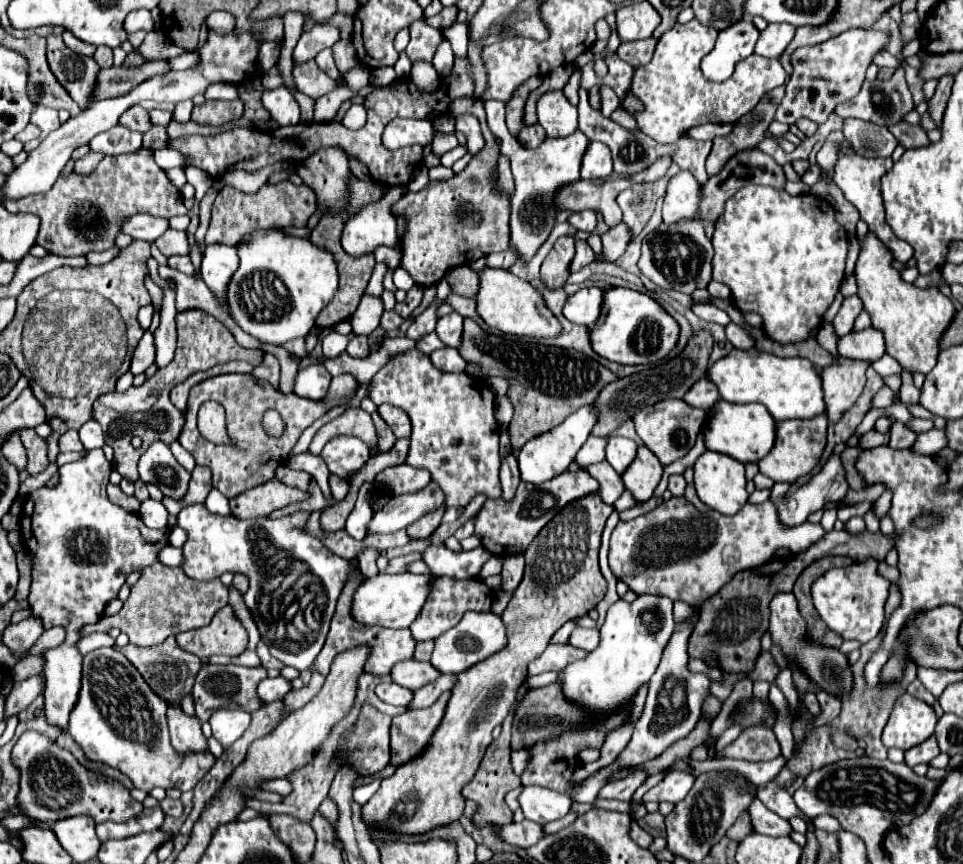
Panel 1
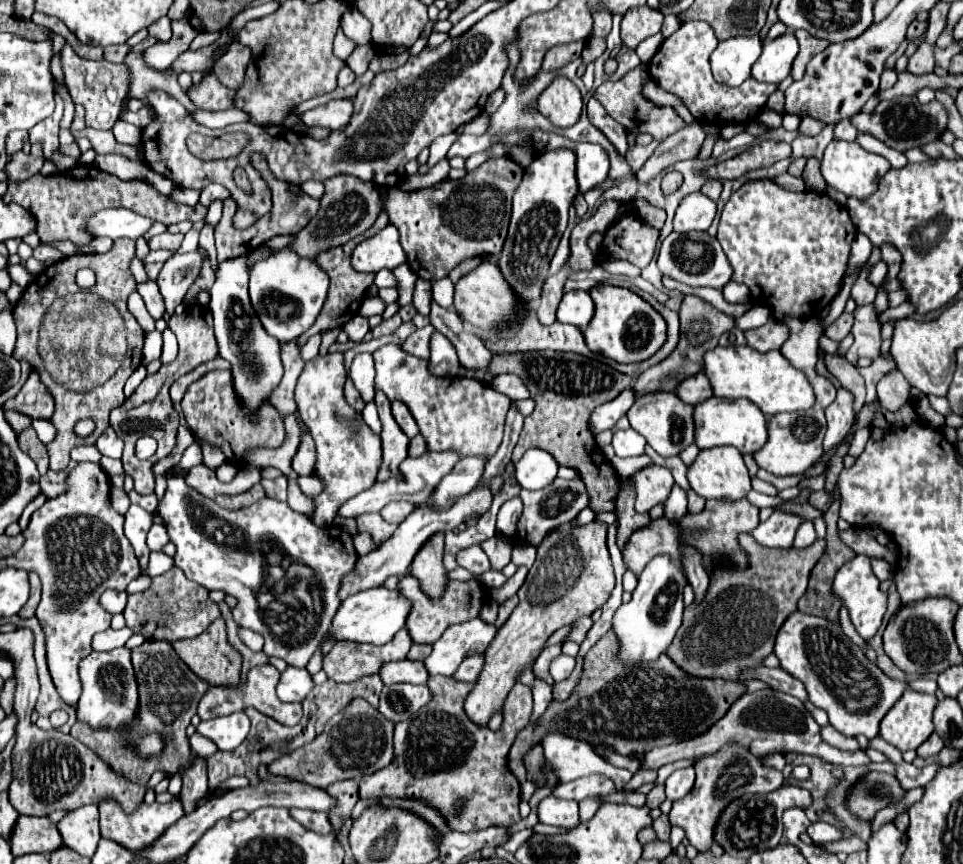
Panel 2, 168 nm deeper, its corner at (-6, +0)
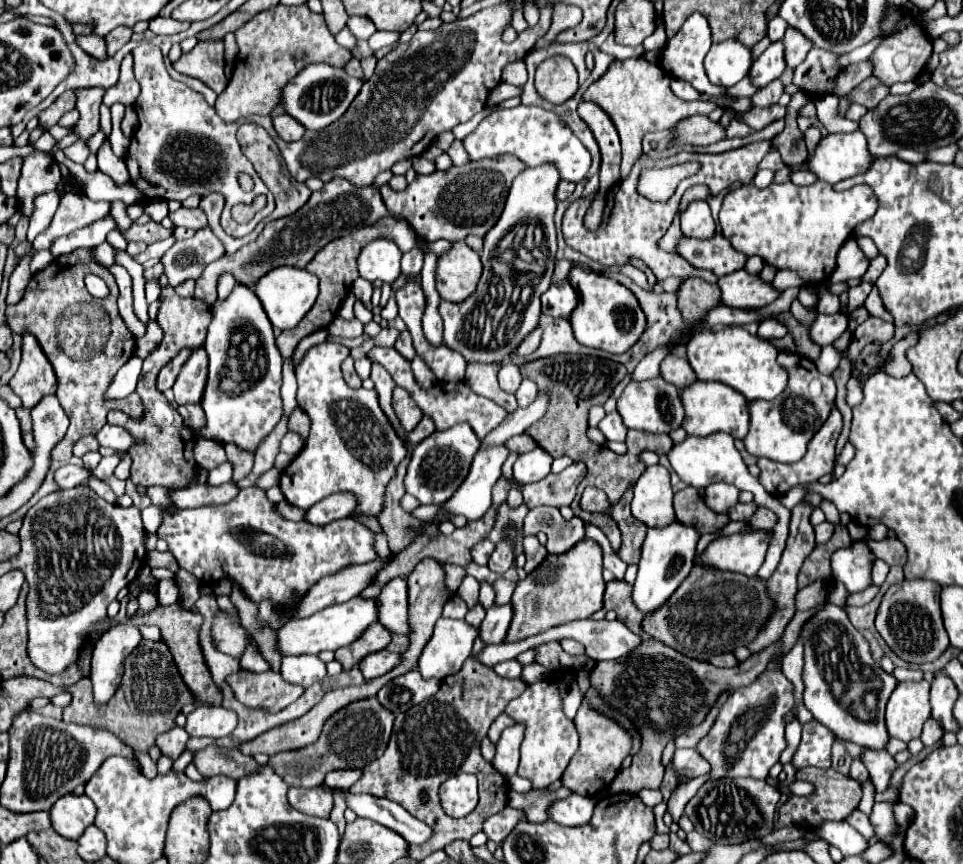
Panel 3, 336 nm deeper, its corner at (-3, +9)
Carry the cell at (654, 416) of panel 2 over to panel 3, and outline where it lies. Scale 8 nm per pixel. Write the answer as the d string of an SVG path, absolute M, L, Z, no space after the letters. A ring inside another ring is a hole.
M656 376L652 380L642 380L642 382L632 380L624 388L622 396L618 398L618 414L622 416L626 428L644 430L644 432L652 432L652 434L668 434L670 430L680 428L680 424L684 420L680 392L676 386L662 380L662 376Z

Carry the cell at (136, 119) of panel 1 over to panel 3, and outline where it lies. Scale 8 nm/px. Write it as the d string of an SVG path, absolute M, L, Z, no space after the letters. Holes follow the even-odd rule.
M128 52L122 60L122 72L120 72L120 80L116 86L112 86L110 90L106 90L104 94L104 104L112 106L114 102L122 102L126 106L132 106L136 96L138 96L138 82L134 78L134 70L132 70L132 54Z

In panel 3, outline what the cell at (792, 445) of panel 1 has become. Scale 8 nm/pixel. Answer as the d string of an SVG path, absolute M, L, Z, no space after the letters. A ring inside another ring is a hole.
M778 354L778 364L788 372L788 386L786 390L776 396L776 400L750 400L750 430L744 438L744 446L750 454L758 458L770 458L774 462L790 464L804 456L808 440L820 430L826 422L834 398L836 398L836 384L830 376L824 376L816 370L814 362L800 354Z

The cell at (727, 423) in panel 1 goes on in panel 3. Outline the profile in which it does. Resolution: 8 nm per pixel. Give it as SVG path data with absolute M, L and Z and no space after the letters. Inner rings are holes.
M694 382L680 390L680 400L684 406L684 422L682 428L690 436L708 436L714 432L728 432L734 438L744 438L748 434L748 410L746 400L738 392L732 392L726 384L708 384Z

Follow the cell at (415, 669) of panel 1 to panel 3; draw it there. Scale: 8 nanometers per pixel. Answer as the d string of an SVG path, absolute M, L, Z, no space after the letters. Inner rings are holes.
M380 650L370 656L364 656L360 660L358 668L366 680L372 680L372 678L378 678L378 676L390 672L398 662L400 662L400 654L394 654L390 650Z

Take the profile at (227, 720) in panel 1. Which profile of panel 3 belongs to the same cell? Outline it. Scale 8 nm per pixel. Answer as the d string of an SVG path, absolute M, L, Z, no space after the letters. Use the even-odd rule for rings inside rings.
M222 706L218 708L200 708L186 716L184 730L190 736L210 736L210 738L222 738L228 736L236 728L238 720L232 710L226 710Z

